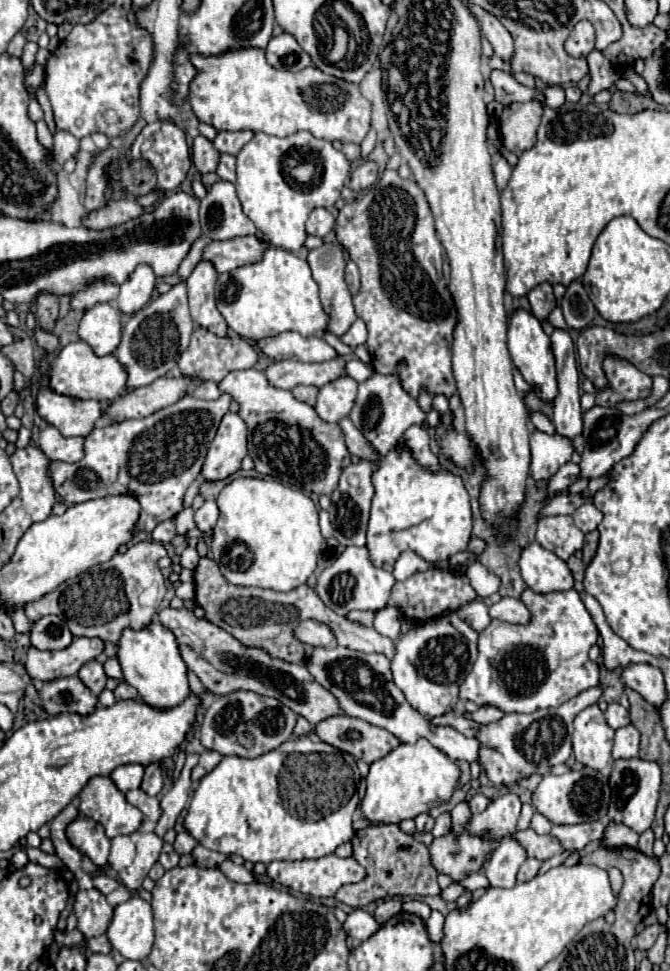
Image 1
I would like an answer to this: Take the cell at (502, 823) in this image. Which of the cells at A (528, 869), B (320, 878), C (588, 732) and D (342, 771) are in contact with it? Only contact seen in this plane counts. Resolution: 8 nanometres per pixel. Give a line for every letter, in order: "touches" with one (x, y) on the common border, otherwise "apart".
A: apart
B: apart
C: apart
D: apart

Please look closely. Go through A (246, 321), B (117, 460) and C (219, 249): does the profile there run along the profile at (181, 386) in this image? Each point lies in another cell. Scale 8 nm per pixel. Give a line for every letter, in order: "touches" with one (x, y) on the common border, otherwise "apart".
A: apart
B: touches (153, 411)
C: apart

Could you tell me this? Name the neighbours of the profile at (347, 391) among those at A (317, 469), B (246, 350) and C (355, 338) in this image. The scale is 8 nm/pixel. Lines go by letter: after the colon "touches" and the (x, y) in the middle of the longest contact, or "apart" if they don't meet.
A: touches (320, 417)
B: apart
C: apart

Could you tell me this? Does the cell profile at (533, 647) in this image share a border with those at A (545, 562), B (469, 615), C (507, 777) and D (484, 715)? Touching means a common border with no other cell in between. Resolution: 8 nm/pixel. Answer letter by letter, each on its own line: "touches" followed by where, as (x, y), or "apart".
A: touches (549, 592)
B: touches (486, 626)
C: touches (553, 706)
D: touches (494, 706)

